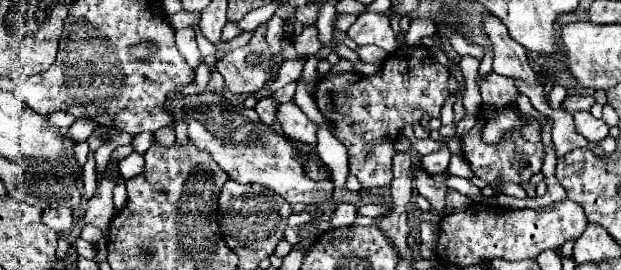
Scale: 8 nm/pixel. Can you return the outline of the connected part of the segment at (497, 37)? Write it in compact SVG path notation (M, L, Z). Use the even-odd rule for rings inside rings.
M492 16L484 18L484 32L488 34L492 48L494 48L494 72L520 78L526 84L538 84L540 76L530 68L526 58L526 48L514 42L506 30L506 26Z

